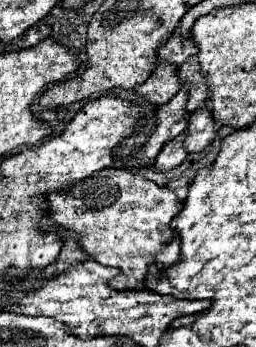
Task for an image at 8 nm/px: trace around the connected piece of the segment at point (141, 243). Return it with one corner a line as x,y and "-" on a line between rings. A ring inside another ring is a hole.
104,168
86,180
64,190
46,192
46,216
52,224
78,234
80,250
104,266
120,270
110,286
116,290
144,288
146,272
154,264
166,268
178,262
178,240
170,230
170,220
182,210
176,194
128,170

